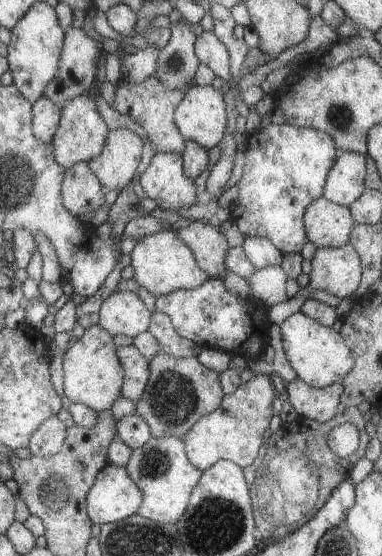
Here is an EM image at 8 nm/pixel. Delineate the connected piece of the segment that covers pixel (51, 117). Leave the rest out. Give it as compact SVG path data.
M46 97L38 99L32 105L32 125L34 125L34 135L44 141L51 143L55 136L56 129L62 115L60 106Z

